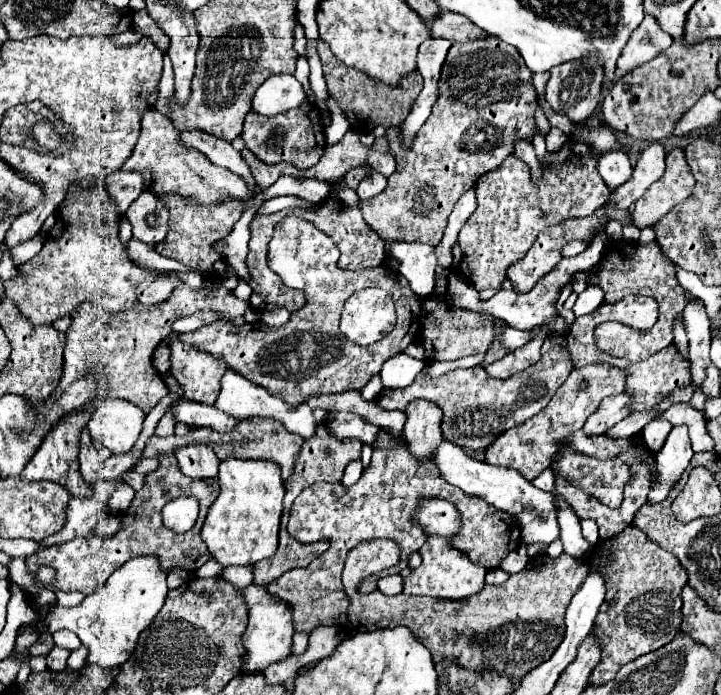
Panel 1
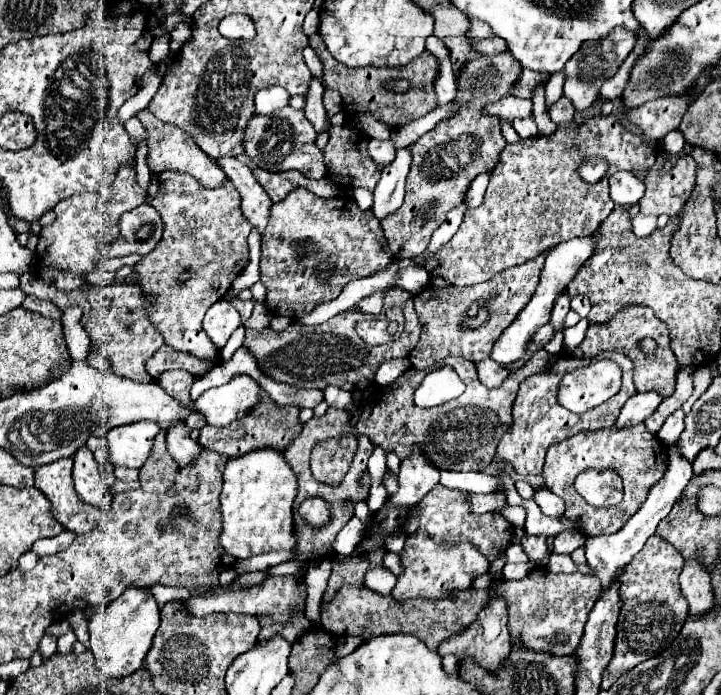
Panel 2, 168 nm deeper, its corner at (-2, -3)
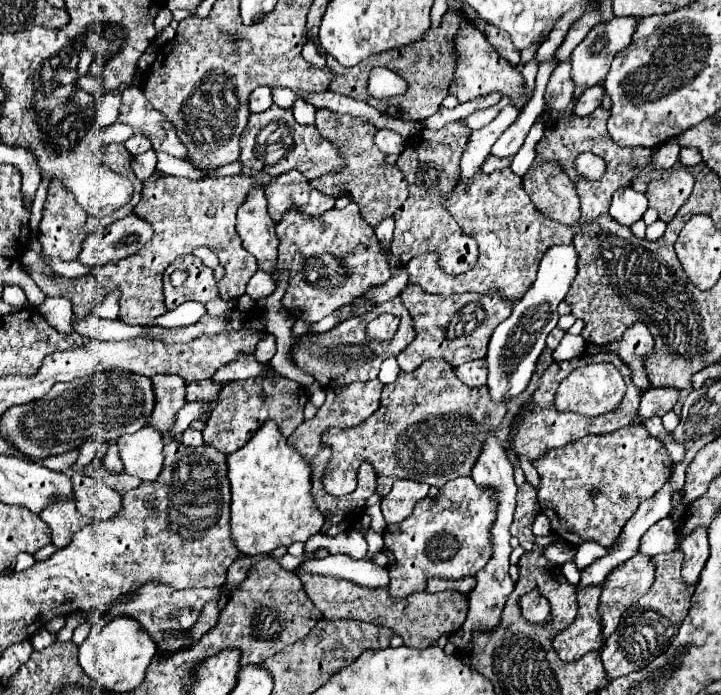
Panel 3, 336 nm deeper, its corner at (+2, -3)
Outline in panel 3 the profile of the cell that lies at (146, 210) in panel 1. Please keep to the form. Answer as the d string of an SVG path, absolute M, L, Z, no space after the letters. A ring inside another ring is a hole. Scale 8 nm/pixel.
M130 214L118 222L112 222L106 230L90 234L82 242L78 260L92 268L118 262L136 254L152 240L152 226L144 218Z

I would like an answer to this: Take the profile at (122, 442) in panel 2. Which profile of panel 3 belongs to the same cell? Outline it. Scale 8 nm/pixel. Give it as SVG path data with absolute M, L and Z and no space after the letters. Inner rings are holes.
M144 426L134 434L124 434L118 438L120 460L130 476L140 480L156 480L162 470L164 440L158 430Z

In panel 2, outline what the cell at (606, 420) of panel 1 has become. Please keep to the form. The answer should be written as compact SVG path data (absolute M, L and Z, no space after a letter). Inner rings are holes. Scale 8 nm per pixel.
M644 392L644 394L632 396L624 404L624 408L616 420L616 428L628 428L628 426L644 422L648 416L654 414L654 410L660 406L662 400L664 398L660 398L656 392Z

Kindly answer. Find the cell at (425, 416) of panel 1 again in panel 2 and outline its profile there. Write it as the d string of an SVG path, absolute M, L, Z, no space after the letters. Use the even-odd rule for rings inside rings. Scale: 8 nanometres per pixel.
M416 448L412 458L406 458L398 474L398 490L392 494L396 506L416 506L440 480L440 470L434 468Z

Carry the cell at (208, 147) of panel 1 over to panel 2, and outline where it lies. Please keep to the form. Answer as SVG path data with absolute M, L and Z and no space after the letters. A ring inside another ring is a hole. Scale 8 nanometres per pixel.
M220 158L220 160L216 160L216 164L220 164L220 168L226 172L226 176L232 176L230 180L242 196L242 214L248 220L248 224L252 228L256 228L262 236L266 230L266 224L268 224L268 210L272 206L268 194L258 184L252 170L248 166L244 166L240 160Z

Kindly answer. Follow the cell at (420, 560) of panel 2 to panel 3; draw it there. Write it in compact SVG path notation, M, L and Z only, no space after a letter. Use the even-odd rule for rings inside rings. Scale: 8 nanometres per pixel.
M456 478L440 488L438 502L430 498L420 500L414 512L400 524L392 524L384 530L384 554L388 556L388 596L406 598L410 594L426 590L428 578L460 580L474 576L486 566L492 556L488 546L488 526L496 512L496 500L488 490L476 486L472 478Z

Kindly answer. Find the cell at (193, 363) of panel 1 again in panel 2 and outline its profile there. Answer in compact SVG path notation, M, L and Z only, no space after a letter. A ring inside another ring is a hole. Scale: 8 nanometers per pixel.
M162 172L162 174L152 176L150 186L148 186L146 204L156 208L156 212L160 214L162 224L164 224L162 242L156 246L156 250L152 250L152 254L144 256L136 264L136 268L134 268L136 272L132 272L136 284L148 294L148 300L150 300L148 320L164 336L166 344L170 344L174 350L182 350L182 352L190 352L198 358L214 360L216 346L204 334L202 318L214 302L224 298L224 294L230 290L234 278L248 266L248 234L250 234L252 226L248 226L246 218L242 216L240 194L232 186L230 180L224 180L224 184L218 188L204 188L190 174ZM188 268L196 268L196 272L192 272L194 278L190 282L186 282L184 286L174 282L174 276L178 276L180 272L184 272Z

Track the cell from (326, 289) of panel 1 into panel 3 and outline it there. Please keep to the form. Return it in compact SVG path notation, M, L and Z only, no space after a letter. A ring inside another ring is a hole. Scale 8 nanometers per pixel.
M396 296L376 308L372 308L368 314L364 316L354 316L348 318L344 322L340 322L336 328L332 328L330 332L324 334L308 334L296 340L296 344L292 346L292 362L306 374L314 376L314 380L318 380L324 388L342 388L348 386L352 382L364 382L364 380L374 380L378 376L380 364L390 358L390 356L398 356L412 340L416 338L416 330L414 330L414 322L410 312L406 310L406 306L402 304L402 298ZM380 314L396 314L402 322L400 322L400 332L396 332L396 336L390 342L376 342L370 340L366 336L366 324L370 320L374 320Z

